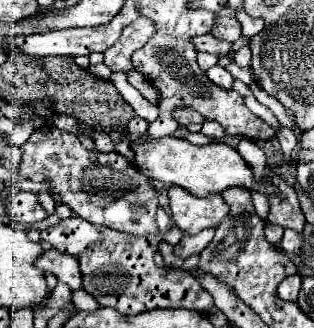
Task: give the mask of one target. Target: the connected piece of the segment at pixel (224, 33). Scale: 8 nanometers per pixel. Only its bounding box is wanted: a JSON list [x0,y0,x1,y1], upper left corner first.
[211,16,241,42]

